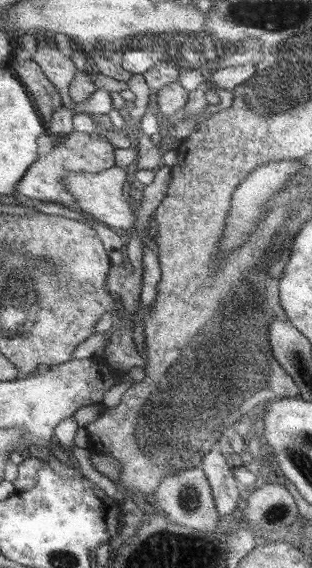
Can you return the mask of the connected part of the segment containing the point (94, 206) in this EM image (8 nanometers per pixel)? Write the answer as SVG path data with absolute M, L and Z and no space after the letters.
M117 165L100 173L70 172L63 183L66 183L66 190L75 197L79 211L91 214L96 221L111 229L125 229L130 233L133 232L134 223L136 223L135 212L132 211L126 193L124 193L130 172L132 172L131 169Z

